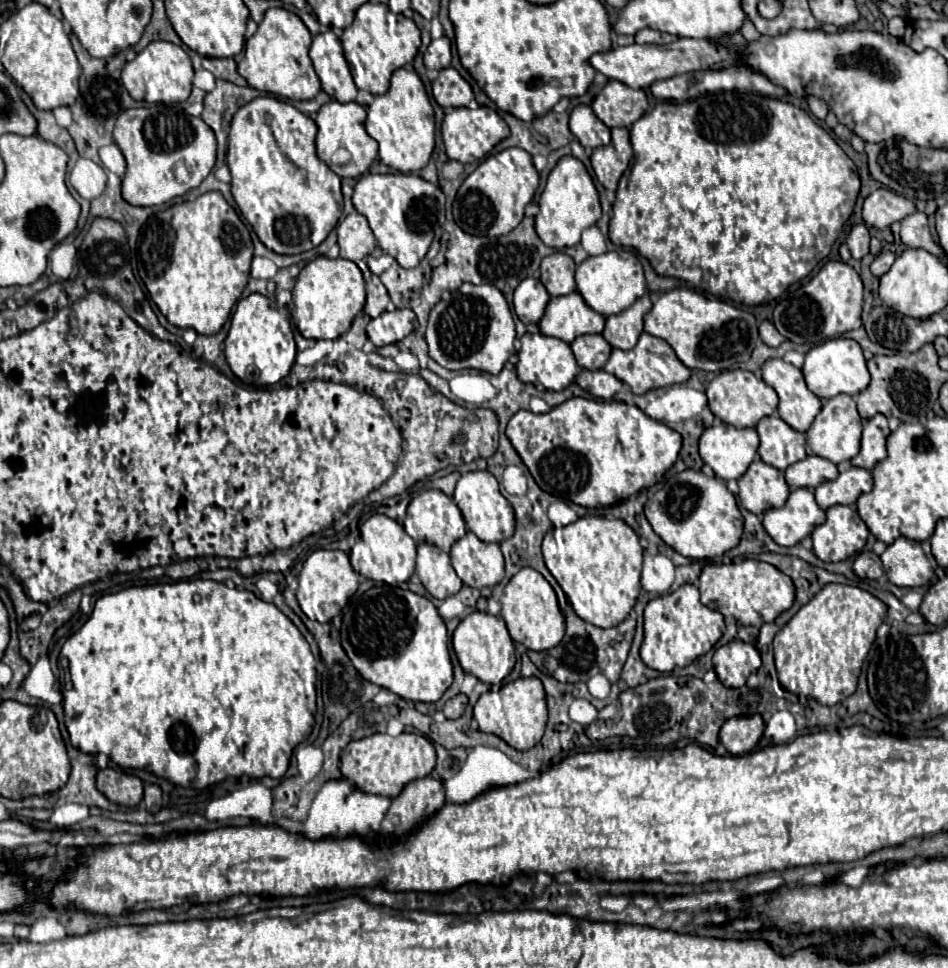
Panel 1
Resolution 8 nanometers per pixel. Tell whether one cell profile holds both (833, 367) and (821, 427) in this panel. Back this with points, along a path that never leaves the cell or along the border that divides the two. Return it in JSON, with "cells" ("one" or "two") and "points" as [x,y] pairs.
{"cells":"two","points":[[822,400],[834,398],[834,396],[838,396],[838,394],[849,394],[850,396],[854,397]]}

